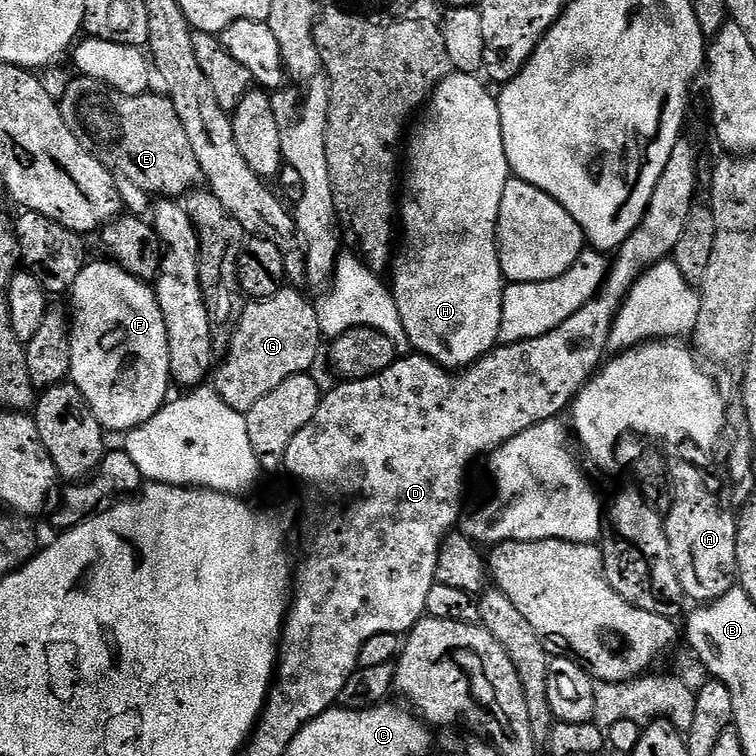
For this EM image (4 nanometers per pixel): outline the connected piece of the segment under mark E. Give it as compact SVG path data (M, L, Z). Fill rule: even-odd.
M79 79L72 80L65 86L64 97L61 95L58 100L60 113L66 126L70 126L74 138L78 138L84 149L94 154L94 158L98 158L98 162L102 162L109 172L134 182L146 193L157 192L157 197L160 198L180 198L180 195L183 197L199 185L196 183L201 183L198 157L190 146L190 137L182 126L182 118L178 118L178 110L174 110L174 102L170 102L167 95L131 96L115 92L112 88L105 88L103 84L97 84L94 80Z

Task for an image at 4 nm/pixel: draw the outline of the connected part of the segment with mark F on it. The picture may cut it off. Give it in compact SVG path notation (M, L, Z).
M99 258L93 262L85 263L82 274L78 274L78 278L74 282L70 293L72 299L72 312L70 311L70 370L68 371L71 383L75 384L76 389L83 394L86 402L90 406L90 410L94 414L94 418L98 418L98 422L109 433L120 432L119 434L127 434L133 428L140 428L150 418L154 418L154 414L158 414L158 410L164 407L169 399L170 381L170 346L168 345L168 335L166 334L166 322L162 318L162 310L156 301L156 293L145 281L134 278L126 270L122 270L117 264L109 262L107 259Z

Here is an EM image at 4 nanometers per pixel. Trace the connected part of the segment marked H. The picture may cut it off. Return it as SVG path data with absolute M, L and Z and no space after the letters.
M453 71L432 91L432 95L419 117L419 120L421 119L420 125L417 128L415 125L407 137L406 168L408 164L408 177L405 180L403 177L402 199L398 204L398 220L402 225L402 243L395 253L394 267L391 269L391 272L393 271L392 280L390 279L392 297L398 306L398 314L402 317L402 326L406 326L406 338L412 343L412 352L430 358L435 364L440 364L449 370L467 370L483 356L487 356L493 348L497 347L502 326L502 298L506 281L500 269L500 255L496 245L496 223L502 206L502 190L506 190L506 182L510 179L510 169L506 158L506 146L502 142L500 105L497 97L493 93L492 96L488 93L489 85L483 79L480 81L480 78L476 74Z

